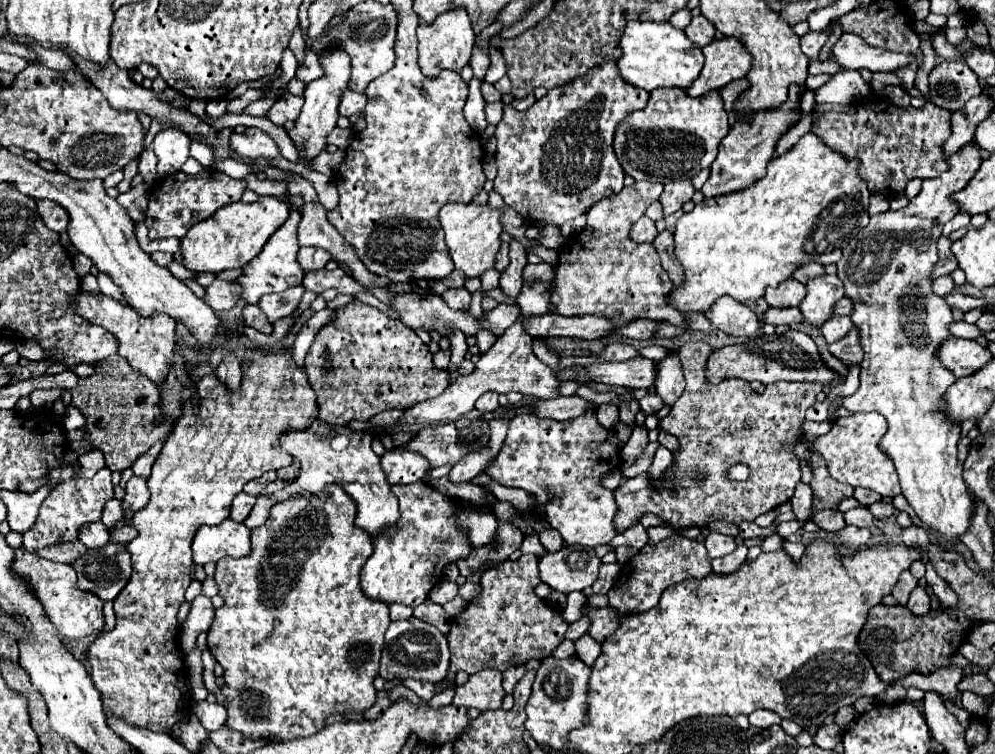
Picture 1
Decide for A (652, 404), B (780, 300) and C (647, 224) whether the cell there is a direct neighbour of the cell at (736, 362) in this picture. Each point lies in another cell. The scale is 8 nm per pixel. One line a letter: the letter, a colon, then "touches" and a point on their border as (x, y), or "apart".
A: apart
B: apart
C: apart

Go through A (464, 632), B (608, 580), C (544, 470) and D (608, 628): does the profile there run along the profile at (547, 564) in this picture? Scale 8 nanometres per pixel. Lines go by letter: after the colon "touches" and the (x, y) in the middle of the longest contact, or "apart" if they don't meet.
A: touches (538, 570)
B: touches (598, 573)
C: touches (579, 544)
D: apart

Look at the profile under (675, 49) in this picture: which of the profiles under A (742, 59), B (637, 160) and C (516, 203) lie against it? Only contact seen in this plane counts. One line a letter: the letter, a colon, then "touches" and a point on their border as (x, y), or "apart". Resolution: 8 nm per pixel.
A: touches (699, 71)
B: touches (665, 87)
C: touches (627, 81)

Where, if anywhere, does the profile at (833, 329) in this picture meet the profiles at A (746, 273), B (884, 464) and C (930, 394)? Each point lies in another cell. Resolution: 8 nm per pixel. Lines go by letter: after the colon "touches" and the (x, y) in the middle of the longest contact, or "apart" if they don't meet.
A: apart
B: apart
C: touches (852, 321)

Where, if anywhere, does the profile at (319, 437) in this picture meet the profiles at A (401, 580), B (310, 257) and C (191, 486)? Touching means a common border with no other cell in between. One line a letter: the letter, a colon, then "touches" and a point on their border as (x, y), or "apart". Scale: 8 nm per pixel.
A: touches (399, 512)
B: apart
C: touches (293, 430)

